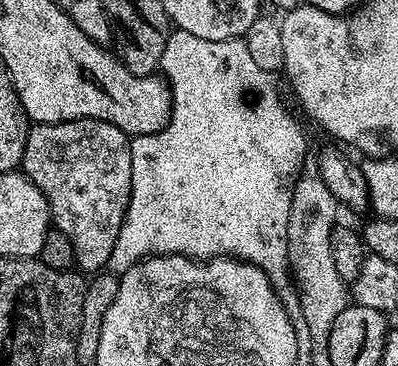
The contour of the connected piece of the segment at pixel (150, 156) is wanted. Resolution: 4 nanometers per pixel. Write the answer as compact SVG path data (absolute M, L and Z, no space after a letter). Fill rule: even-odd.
M176 29L170 30L167 37L167 49L163 49L163 57L161 58L161 65L159 68L160 74L163 76L166 83L169 85L169 92L173 94L173 112L169 118L169 124L162 131L156 131L150 135L135 135L132 136L129 148L131 149L131 197L129 198L129 204L127 205L127 213L125 214L125 220L123 225L119 229L119 238L115 241L115 249L111 249L111 257L109 258L108 270L113 273L123 273L127 269L131 269L135 264L141 262L143 259L148 259L150 255L185 255L189 259L195 259L198 261L204 261L206 259L241 259L245 263L255 265L259 269L263 269L263 273L267 273L267 281L271 281L271 289L275 289L275 297L279 297L279 301L283 301L283 309L287 309L287 317L291 321L291 329L295 329L300 332L302 330L305 318L303 317L303 309L301 308L301 302L299 301L299 293L297 292L297 285L293 282L293 270L289 268L289 242L287 241L287 225L289 224L289 217L291 215L291 197L293 196L293 187L297 184L298 175L302 174L305 163L305 135L301 132L299 124L293 120L291 112L285 108L285 103L281 100L281 95L277 92L277 87L273 84L274 76L263 69L259 69L255 65L253 58L247 51L247 45L244 38L228 39L227 41L203 41L203 37L194 37L192 33L186 31L178 31ZM211 45L223 45L225 47L225 53L223 53L223 59L227 59L227 65L229 69L209 69L209 65L213 63L207 63L207 53L205 49L209 51Z

